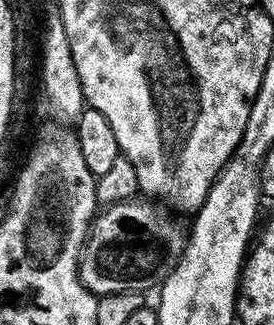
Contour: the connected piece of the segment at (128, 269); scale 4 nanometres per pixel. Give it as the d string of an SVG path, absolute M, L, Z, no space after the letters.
M133 197L107 204L92 220L78 272L87 291L99 297L123 291L148 293L166 278L188 246L189 232L165 204L151 197Z

